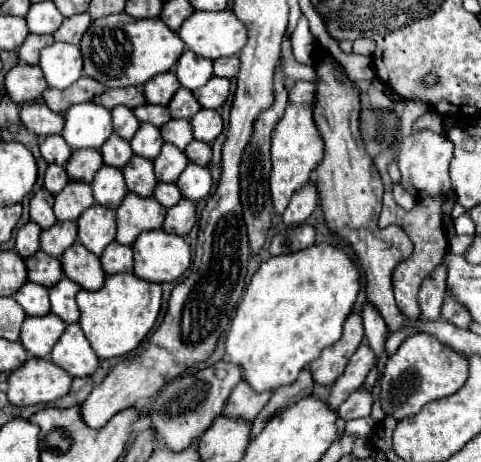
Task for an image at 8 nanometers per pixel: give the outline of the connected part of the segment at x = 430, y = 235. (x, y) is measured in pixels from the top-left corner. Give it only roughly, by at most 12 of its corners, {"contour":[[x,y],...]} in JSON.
{"contour":[[384,192],[380,228],[400,226],[412,256],[392,272],[400,312],[420,316],[416,292],[448,252],[446,196],[400,208]]}

